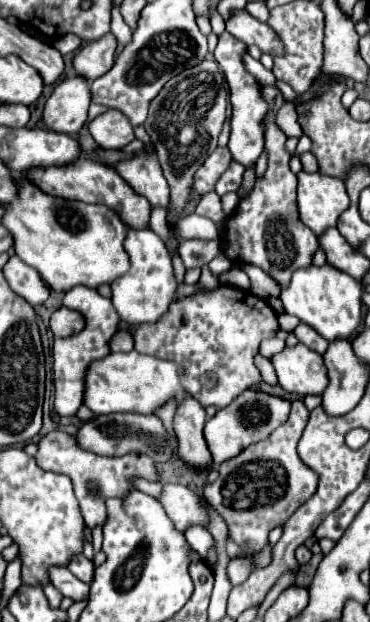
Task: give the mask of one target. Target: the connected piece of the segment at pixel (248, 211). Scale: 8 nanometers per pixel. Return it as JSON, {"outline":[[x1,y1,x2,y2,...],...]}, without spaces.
{"outline":[[262,86,262,98,268,102,268,112,264,120,264,150,268,154,268,170,264,178,256,180,254,190,240,200,236,212,228,216,226,232,222,238,224,254,230,260,254,264,270,274,280,288,286,288,290,276,306,266,312,264,312,256,318,250,318,236,306,228,306,224,298,218,296,208,296,176,290,172,290,154,284,150,286,136,276,126,276,112,284,104,284,96,276,86]]}

